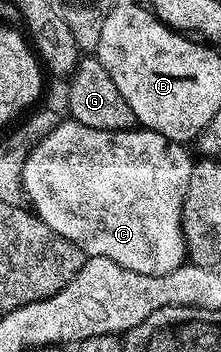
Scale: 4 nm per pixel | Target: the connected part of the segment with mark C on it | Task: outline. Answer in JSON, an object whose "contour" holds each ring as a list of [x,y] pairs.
{"contour":[[[62,120],[49,134],[36,143],[24,156],[25,163],[19,166],[21,171],[21,190],[34,214],[51,228],[51,232],[59,232],[67,240],[71,240],[86,255],[94,258],[115,260],[123,268],[133,270],[136,274],[152,276],[152,274],[169,274],[181,266],[185,258],[185,234],[181,231],[181,213],[187,210],[189,181],[193,175],[194,159],[189,159],[187,151],[181,147],[180,141],[163,136],[154,130],[134,128],[131,130],[100,130],[84,126],[72,120]]]}

